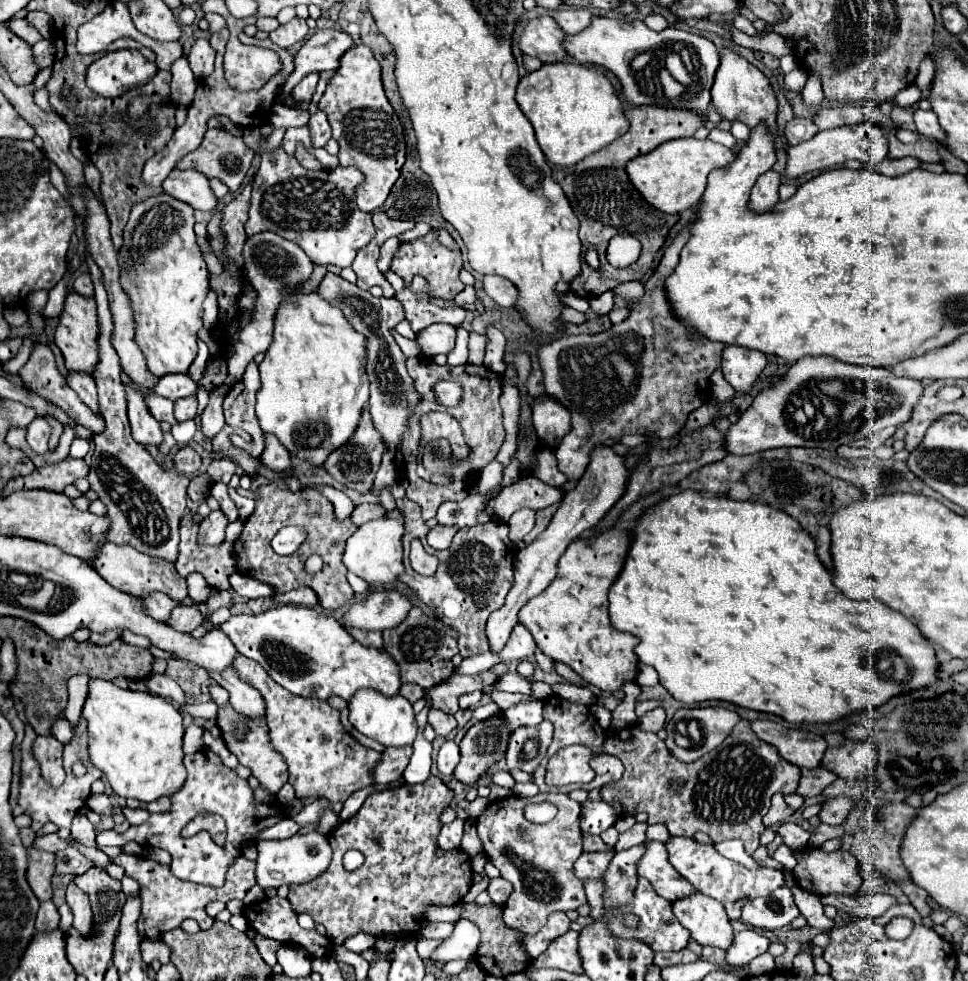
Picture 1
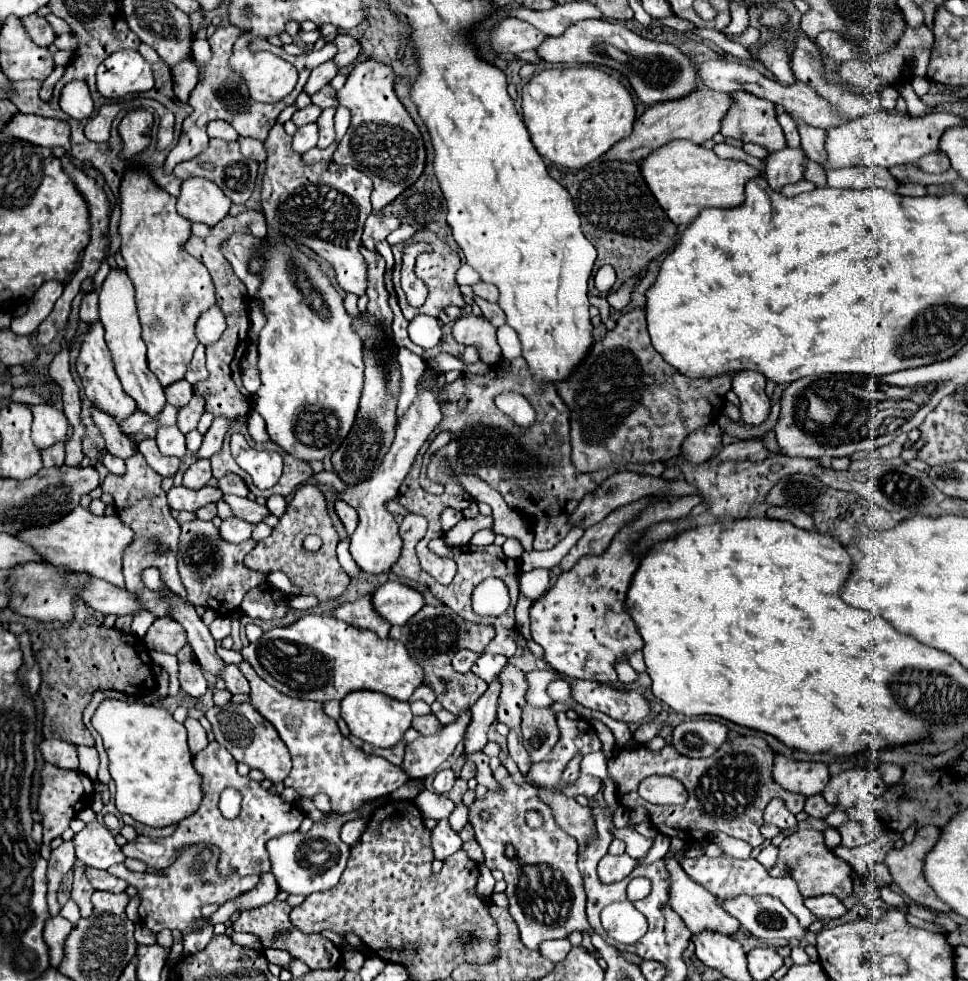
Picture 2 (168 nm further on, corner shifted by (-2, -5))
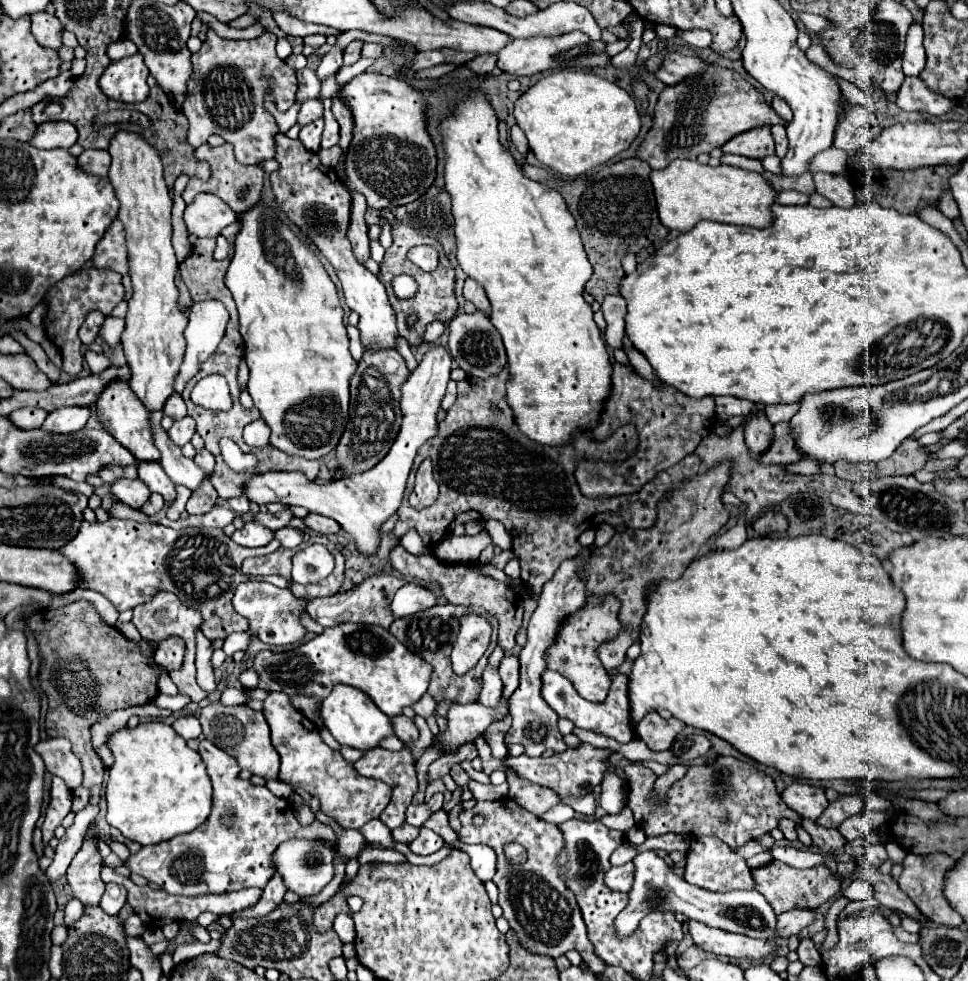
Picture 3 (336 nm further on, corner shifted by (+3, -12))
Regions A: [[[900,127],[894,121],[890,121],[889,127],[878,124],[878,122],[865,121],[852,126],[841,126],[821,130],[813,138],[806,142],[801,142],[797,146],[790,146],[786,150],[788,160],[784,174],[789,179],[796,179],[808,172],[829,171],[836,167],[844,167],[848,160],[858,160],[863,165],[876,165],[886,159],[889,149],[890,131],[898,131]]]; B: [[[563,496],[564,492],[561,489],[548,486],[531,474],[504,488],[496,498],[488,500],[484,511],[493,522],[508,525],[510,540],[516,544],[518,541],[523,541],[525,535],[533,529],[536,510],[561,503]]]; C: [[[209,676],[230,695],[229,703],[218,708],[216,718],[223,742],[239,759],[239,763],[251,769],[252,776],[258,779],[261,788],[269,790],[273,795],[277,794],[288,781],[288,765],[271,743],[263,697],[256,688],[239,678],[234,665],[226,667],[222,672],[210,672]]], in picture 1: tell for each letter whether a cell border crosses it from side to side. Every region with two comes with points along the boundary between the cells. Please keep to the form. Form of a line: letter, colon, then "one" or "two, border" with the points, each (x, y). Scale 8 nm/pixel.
A: one
B: two, border (535, 511), (529, 507), (519, 508), (510, 516), (507, 523)
C: two, border (230, 702), (237, 711), (244, 715), (264, 717)

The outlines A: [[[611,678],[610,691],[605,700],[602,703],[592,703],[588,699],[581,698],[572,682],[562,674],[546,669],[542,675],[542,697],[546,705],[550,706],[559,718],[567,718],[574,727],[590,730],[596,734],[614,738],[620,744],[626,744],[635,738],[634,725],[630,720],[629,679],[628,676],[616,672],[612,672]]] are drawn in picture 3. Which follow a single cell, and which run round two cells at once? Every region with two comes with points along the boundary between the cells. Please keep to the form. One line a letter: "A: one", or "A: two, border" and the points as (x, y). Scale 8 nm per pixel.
A: one

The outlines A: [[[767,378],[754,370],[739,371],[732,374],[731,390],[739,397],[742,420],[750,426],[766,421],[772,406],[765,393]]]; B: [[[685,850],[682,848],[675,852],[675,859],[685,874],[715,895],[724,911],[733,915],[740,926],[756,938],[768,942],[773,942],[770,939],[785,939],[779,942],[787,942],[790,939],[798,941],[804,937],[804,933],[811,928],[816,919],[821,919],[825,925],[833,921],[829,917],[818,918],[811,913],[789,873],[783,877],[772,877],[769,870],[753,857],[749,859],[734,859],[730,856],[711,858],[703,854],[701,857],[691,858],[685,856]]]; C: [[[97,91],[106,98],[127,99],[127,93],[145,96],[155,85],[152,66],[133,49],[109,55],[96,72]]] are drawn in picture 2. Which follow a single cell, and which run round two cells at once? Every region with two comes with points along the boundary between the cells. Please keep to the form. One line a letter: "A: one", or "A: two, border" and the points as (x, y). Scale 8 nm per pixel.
A: one
B: two, border (717, 899), (735, 898), (740, 895), (774, 896), (805, 930)
C: one

